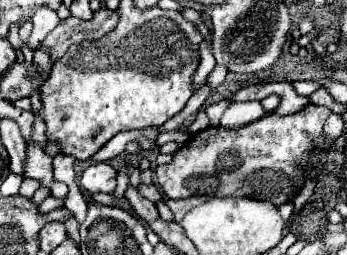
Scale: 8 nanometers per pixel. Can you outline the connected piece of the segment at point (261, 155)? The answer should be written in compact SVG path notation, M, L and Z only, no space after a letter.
M309 104L301 112L289 116L269 112L235 130L209 126L207 130L193 134L175 152L173 162L155 168L157 184L163 194L173 200L189 196L249 196L271 200L281 206L299 194L303 182L299 162L305 158L315 136L323 134L323 124L329 114L329 108Z

